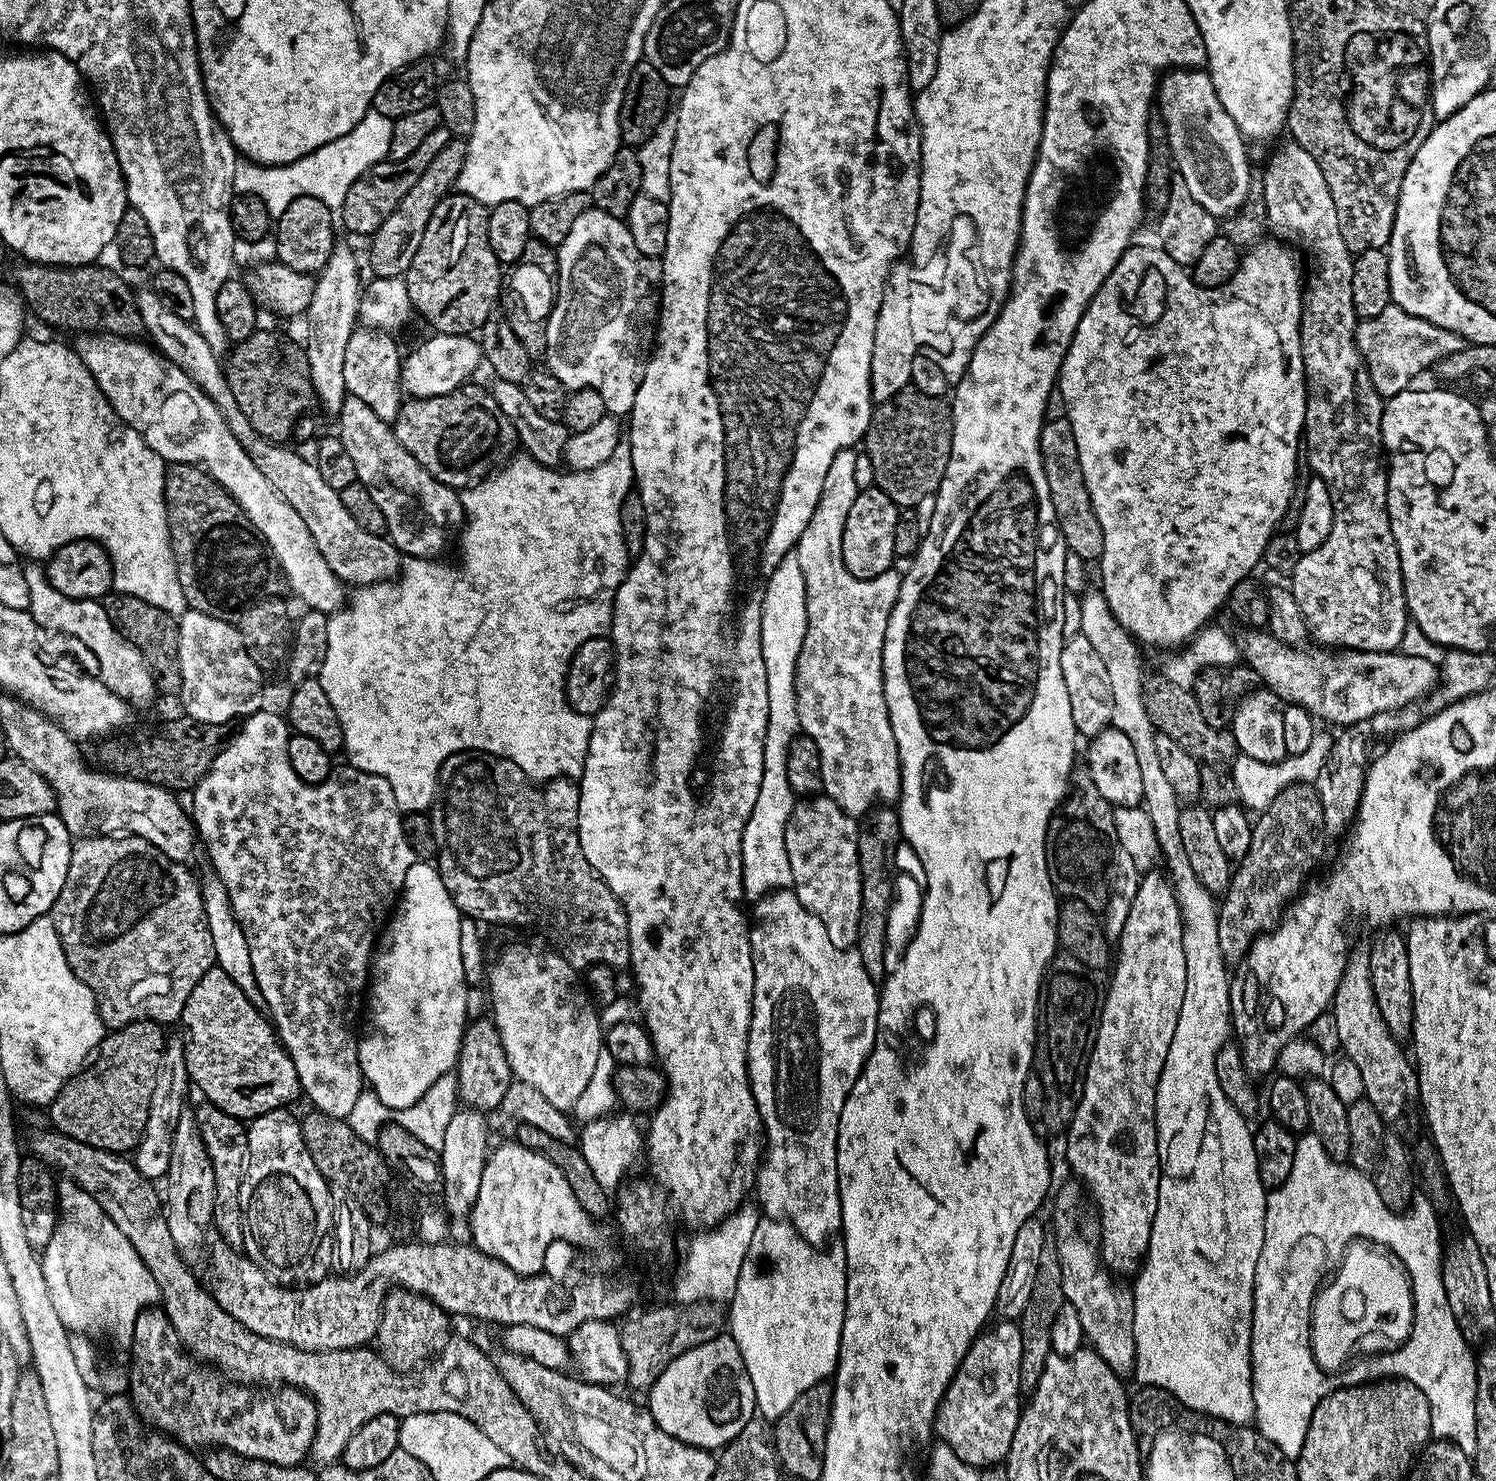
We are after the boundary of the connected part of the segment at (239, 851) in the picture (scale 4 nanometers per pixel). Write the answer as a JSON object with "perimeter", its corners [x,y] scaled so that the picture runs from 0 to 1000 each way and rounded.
{"perimeter":[[[174,479],[165,484],[161,489],[163,490],[157,492],[151,504],[147,507],[146,512],[143,512],[143,517],[140,517],[133,529],[128,533],[127,553],[133,569],[134,567],[139,575],[139,581],[142,583],[141,588],[148,596],[148,598],[151,598],[151,604],[154,606],[158,622],[162,625],[162,631],[164,631],[164,639],[167,639],[167,650],[170,650],[170,659],[176,675],[176,679],[186,696],[188,705],[193,710],[193,714],[197,717],[197,722],[199,722],[201,738],[205,743],[206,740],[211,750],[221,752],[227,756],[232,756],[237,744],[239,744],[241,737],[245,735],[243,724],[241,721],[239,700],[235,698],[235,686],[233,684],[233,677],[239,675],[241,669],[247,666],[249,646],[253,633],[261,616],[264,614],[267,603],[270,602],[271,590],[277,583],[277,577],[269,562],[269,549],[266,542],[263,542],[263,533],[261,533],[261,528],[258,528],[258,525],[235,517],[229,517],[230,519],[225,518],[215,529],[205,529],[202,528],[202,525],[199,525],[199,523],[197,523],[197,517],[194,517],[194,490],[188,481],[186,483],[184,481]]]}

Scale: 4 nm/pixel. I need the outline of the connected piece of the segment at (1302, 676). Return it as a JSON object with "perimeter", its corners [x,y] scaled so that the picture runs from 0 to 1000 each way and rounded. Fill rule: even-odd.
{"perimeter":[[[845,425],[838,426],[835,429],[837,430],[830,435],[830,442],[832,444],[832,443],[834,444],[838,452],[846,459],[844,461],[850,465],[856,473],[870,477],[880,487],[888,486],[890,489],[894,489],[894,490],[900,490],[924,481],[932,481],[935,477],[953,472],[961,462],[961,448],[951,444],[941,443],[936,439],[932,440],[898,439],[892,446],[890,443],[891,442],[890,440],[882,436],[877,436],[874,443],[871,443],[868,437],[858,435]]]}

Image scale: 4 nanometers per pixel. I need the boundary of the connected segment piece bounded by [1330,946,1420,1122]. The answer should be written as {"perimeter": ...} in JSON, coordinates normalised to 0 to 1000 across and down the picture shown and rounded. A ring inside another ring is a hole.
{"perimeter":[[[914,639],[904,642],[902,645],[901,650],[898,652],[898,657],[894,663],[894,668],[892,671],[889,679],[889,687],[893,693],[893,702],[896,704],[898,715],[905,717],[910,725],[910,733],[912,734],[912,742],[921,749],[921,752],[926,758],[936,756],[941,751],[943,745],[946,746],[949,741],[949,727],[947,725],[945,716],[939,714],[936,708],[936,705],[934,700],[929,698],[926,690],[924,690],[924,685],[921,682],[921,677],[918,674],[918,666],[916,666],[916,652],[914,652]]]}

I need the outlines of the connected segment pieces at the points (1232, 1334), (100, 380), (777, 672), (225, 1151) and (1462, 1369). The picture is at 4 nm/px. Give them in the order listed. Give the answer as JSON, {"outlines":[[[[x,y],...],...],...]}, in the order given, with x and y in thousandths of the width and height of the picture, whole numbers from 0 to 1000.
{"outlines":[[[[776,570],[775,575],[777,580],[781,580],[780,591],[782,592],[783,600],[786,602],[786,608],[789,619],[791,623],[790,628],[790,641],[793,644],[793,674],[790,674],[790,685],[787,685],[787,695],[785,695],[785,704],[782,704],[782,712],[779,712],[778,722],[773,737],[773,768],[775,777],[775,800],[774,801],[774,817],[771,820],[771,828],[769,831],[769,841],[765,847],[765,853],[759,862],[758,872],[758,906],[759,907],[759,934],[773,939],[776,937],[781,940],[786,945],[789,945],[797,954],[809,955],[809,953],[816,956],[823,957],[823,959],[834,958],[835,955],[839,956],[838,941],[837,941],[837,918],[836,917],[836,906],[837,905],[837,888],[838,887],[838,860],[841,855],[841,847],[844,847],[845,828],[846,828],[846,814],[848,805],[844,795],[841,795],[841,782],[838,782],[838,762],[834,762],[835,757],[817,739],[817,733],[814,733],[814,725],[811,725],[811,714],[818,705],[822,704],[824,699],[824,680],[822,679],[822,656],[817,647],[817,641],[814,639],[814,615],[814,606],[798,590],[795,582],[793,579],[793,574],[790,570]]],[[[56,226],[53,230],[49,232],[51,239],[55,242],[55,244],[60,250],[60,253],[64,256],[64,259],[68,263],[68,266],[72,270],[72,273],[79,280],[79,282],[87,287],[92,293],[96,294],[98,301],[103,304],[112,313],[131,313],[146,325],[156,336],[156,339],[167,350],[169,355],[174,359],[176,367],[182,372],[188,385],[190,386],[190,391],[192,396],[208,413],[223,414],[227,413],[231,405],[231,397],[227,390],[218,382],[218,377],[213,374],[213,369],[210,369],[210,363],[207,363],[207,358],[205,358],[205,352],[199,348],[199,344],[183,331],[183,325],[170,315],[167,307],[156,296],[154,288],[150,284],[150,280],[146,277],[144,272],[131,260],[124,252],[119,247],[116,247],[104,237],[104,234],[98,232],[93,232],[91,228],[81,228],[74,226]]],[[[527,374],[522,379],[517,388],[514,389],[511,396],[511,409],[509,409],[509,447],[512,450],[513,458],[513,490],[511,496],[511,517],[509,517],[509,531],[507,533],[507,542],[501,547],[501,552],[497,558],[496,564],[496,596],[497,604],[505,609],[515,602],[529,600],[528,579],[525,577],[525,555],[531,545],[531,535],[525,525],[525,509],[530,498],[535,494],[535,485],[532,479],[532,448],[539,431],[539,393],[536,390],[536,382],[533,382],[531,375]]],[[[134,744],[130,748],[131,754],[131,765],[135,768],[138,774],[138,779],[142,785],[143,790],[143,817],[142,818],[142,826],[144,831],[147,831],[146,837],[150,840],[160,841],[163,839],[163,831],[162,831],[162,812],[160,804],[163,797],[163,789],[166,785],[166,762],[164,757],[158,754],[151,752],[146,747],[138,744]]],[[[949,878],[948,880],[946,901],[944,902],[943,907],[937,909],[937,914],[930,914],[930,920],[940,925],[944,934],[953,941],[953,947],[956,947],[957,970],[961,972],[968,972],[970,975],[974,975],[979,982],[986,984],[987,920],[985,911],[979,905],[977,898],[975,898],[975,893],[969,885],[969,879]]]]}

